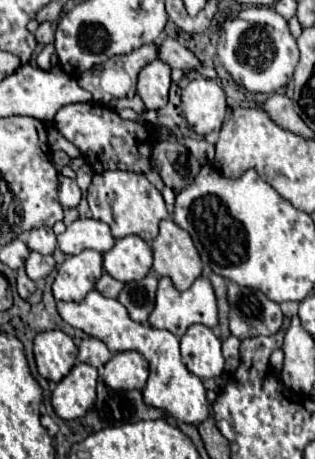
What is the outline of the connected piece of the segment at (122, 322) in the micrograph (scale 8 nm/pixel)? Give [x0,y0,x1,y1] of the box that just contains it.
[57,291,209,425]

